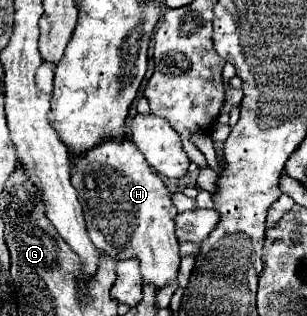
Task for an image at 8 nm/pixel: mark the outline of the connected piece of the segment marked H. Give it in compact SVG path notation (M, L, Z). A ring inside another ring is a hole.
M128 137L120 141L100 141L96 147L88 149L80 157L74 157L74 169L72 169L72 185L78 189L78 201L84 207L84 217L88 225L88 235L92 243L106 251L108 255L116 259L128 259L136 257L140 261L142 279L162 289L170 279L176 277L178 265L180 265L180 253L178 253L178 239L174 235L176 231L176 207L172 203L172 195L162 181L162 177L148 165L144 153L136 147L134 141Z

